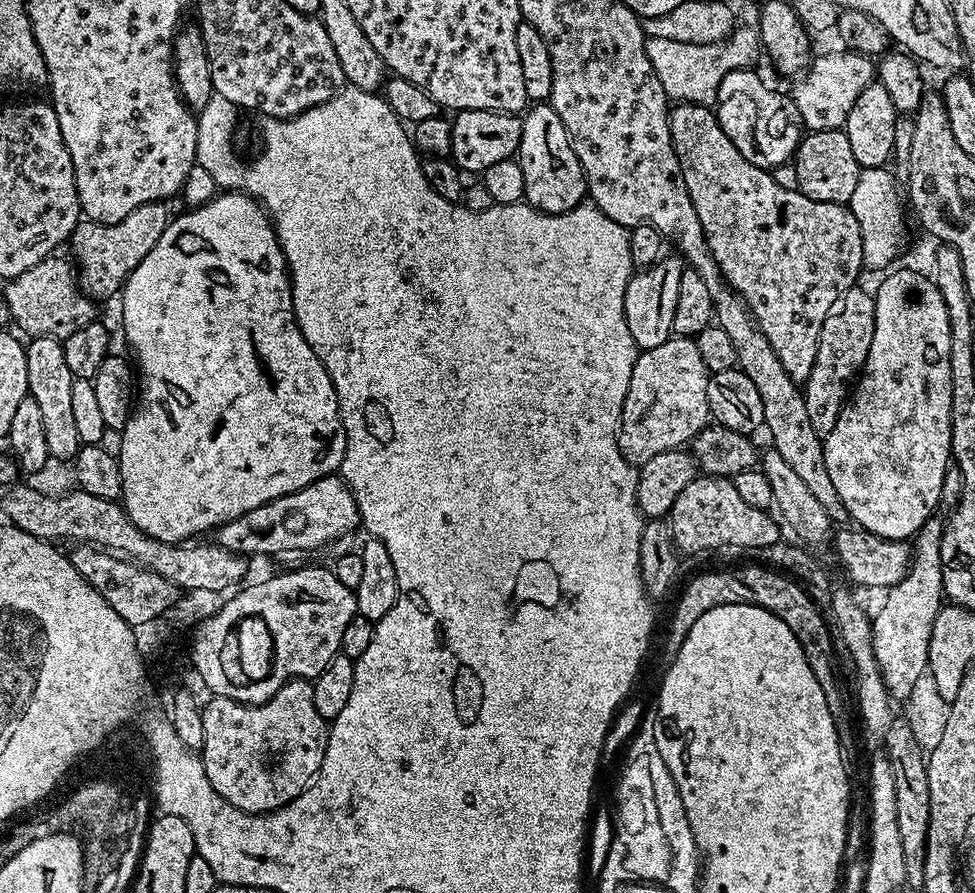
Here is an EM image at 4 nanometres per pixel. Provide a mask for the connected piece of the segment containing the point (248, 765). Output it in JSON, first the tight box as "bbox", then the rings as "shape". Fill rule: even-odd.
{"bbox":[202,681,330,812],"shape":[[[288,681],[264,704],[239,704],[225,696],[212,696],[209,701],[202,708],[206,737],[202,749],[204,773],[210,786],[214,786],[226,802],[243,812],[273,812],[307,790],[322,766],[330,731],[329,721],[324,720],[314,706],[314,690],[309,681]]]}

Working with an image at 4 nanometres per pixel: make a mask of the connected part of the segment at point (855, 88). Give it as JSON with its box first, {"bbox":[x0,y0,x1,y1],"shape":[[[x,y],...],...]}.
{"bbox":[790,52,876,132],"shape":[[[824,52],[813,59],[802,75],[795,81],[796,89],[790,97],[791,103],[798,106],[801,125],[808,132],[817,132],[827,128],[843,129],[846,118],[850,114],[858,94],[873,83],[876,76],[876,64],[867,56],[858,52]]]}

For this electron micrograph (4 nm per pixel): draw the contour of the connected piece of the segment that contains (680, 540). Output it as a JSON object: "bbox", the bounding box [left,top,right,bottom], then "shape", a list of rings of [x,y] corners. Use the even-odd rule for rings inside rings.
{"bbox":[666,475,782,554],"shape":[[[697,475],[690,486],[674,498],[674,506],[666,519],[672,532],[672,543],[680,554],[708,552],[711,548],[724,548],[727,544],[732,548],[751,550],[779,544],[782,540],[777,517],[771,511],[750,506],[738,490],[734,490],[727,476]]]}

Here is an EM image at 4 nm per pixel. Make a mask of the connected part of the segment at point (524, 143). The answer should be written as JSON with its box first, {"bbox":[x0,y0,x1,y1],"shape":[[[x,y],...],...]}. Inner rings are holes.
{"bbox":[518,102,588,214],"shape":[[[540,102],[529,107],[523,113],[520,125],[522,138],[518,161],[525,182],[523,199],[539,212],[550,214],[569,212],[585,203],[588,184],[584,181],[584,171],[578,162],[578,154],[574,154],[570,146],[566,126],[562,126],[562,118],[558,118],[551,103]]]}

